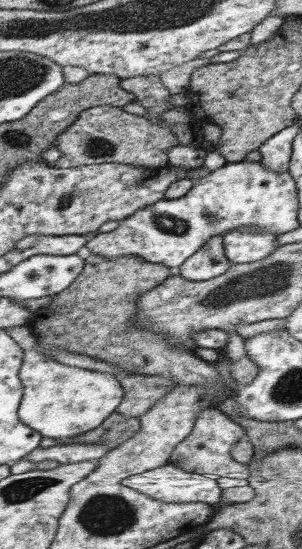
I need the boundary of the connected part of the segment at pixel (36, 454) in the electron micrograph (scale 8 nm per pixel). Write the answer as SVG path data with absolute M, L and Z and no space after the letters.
M65 444L37 448L30 455L22 459L38 464L42 460L56 460L59 464L74 464L74 462L99 460L109 451L105 444Z

